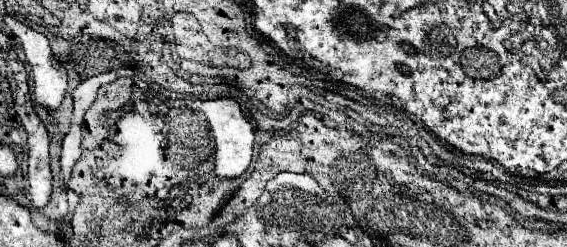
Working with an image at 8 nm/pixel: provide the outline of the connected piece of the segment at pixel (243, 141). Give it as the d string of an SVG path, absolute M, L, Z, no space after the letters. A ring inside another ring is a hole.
M214 98L214 100L202 100L202 108L212 126L212 136L216 142L216 158L238 156L240 160L238 164L248 168L252 160L254 128L242 116L240 104L232 98ZM242 156L246 156L246 164Z

